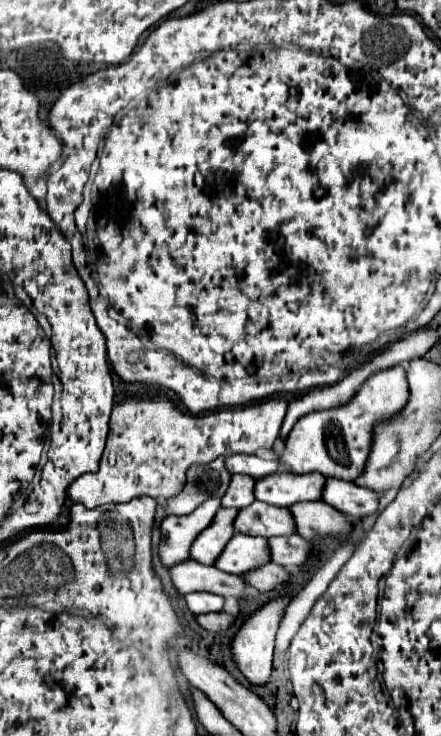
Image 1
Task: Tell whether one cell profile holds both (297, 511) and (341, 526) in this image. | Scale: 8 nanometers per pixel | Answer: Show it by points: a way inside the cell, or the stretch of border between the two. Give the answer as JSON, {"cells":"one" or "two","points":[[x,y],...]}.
{"cells":"one","points":[[319,518]]}

